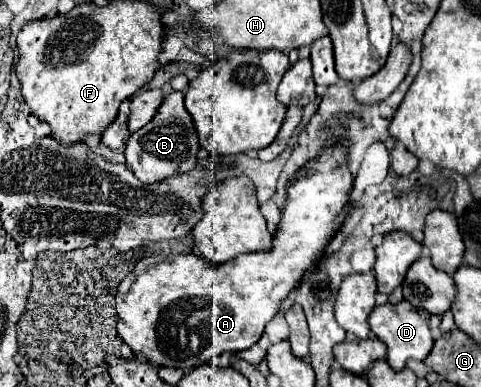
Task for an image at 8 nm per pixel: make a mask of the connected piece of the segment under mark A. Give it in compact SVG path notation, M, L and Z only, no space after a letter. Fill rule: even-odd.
M341 141L331 147L323 147L319 157L311 159L301 171L301 177L287 187L287 199L281 209L281 221L273 235L273 245L269 251L253 251L243 253L227 263L213 265L207 259L187 253L187 255L153 255L141 259L133 273L125 277L117 289L117 333L119 337L133 349L141 359L151 361L155 367L181 367L183 371L191 371L215 355L225 351L239 353L255 345L267 321L275 317L281 309L281 303L293 291L293 287L303 279L309 267L321 259L325 253L333 233L335 223L341 213L349 209L349 195L353 187L353 175L347 167L347 145Z

